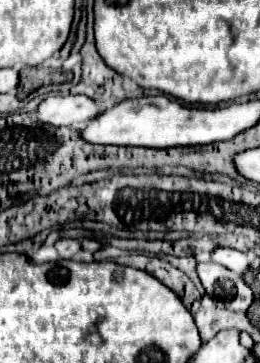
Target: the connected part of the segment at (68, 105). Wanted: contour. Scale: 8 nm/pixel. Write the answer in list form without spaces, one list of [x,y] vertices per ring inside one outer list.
[[[50,96],[38,106],[38,118],[50,126],[68,126],[68,128],[84,128],[90,124],[102,108],[94,104],[88,96]]]

